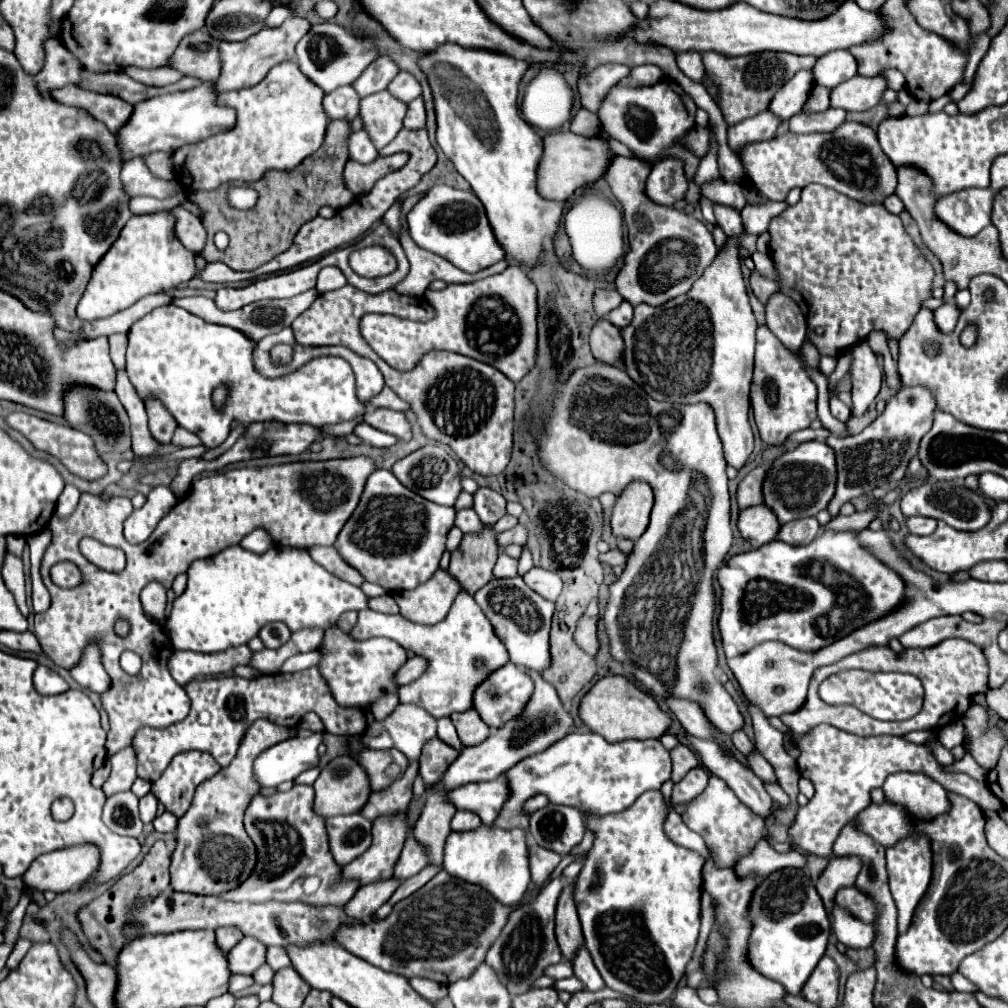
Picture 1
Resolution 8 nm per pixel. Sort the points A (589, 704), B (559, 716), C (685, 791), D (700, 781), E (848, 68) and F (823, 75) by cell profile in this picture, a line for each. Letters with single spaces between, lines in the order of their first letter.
A
B
C D
E F

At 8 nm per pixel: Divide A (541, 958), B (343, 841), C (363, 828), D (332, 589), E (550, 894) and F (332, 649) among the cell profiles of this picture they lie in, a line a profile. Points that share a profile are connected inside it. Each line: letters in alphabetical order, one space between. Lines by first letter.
A E
B C
D
F

